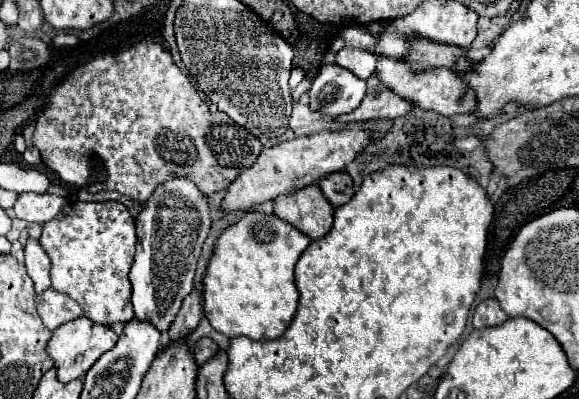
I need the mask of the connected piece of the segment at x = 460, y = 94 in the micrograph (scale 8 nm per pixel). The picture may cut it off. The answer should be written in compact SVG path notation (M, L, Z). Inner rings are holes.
M372 52L376 58L376 76L378 80L388 86L394 94L402 96L404 100L418 104L424 110L434 110L442 116L454 116L454 114L472 114L476 100L474 94L466 88L466 84L462 82L462 78L458 74L454 74L448 68L436 68L436 70L420 70L420 74L412 74L412 70L408 70L408 62L400 62L394 56L386 56L380 52Z

